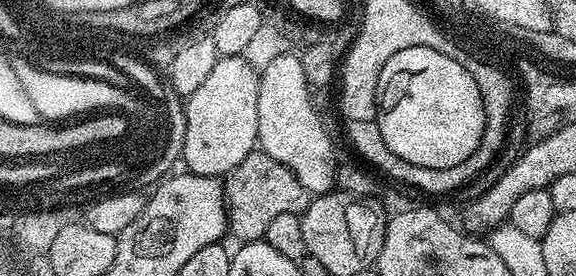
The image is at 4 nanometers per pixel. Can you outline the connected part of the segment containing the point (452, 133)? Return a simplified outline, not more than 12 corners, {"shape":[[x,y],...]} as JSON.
{"shape":[[394,61],[386,143],[426,167],[472,157],[484,101],[463,64]]}

